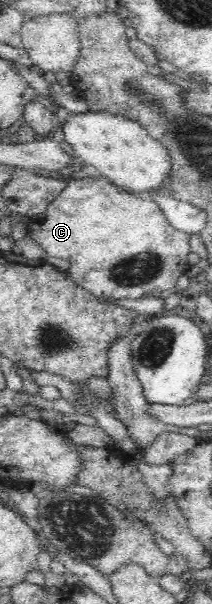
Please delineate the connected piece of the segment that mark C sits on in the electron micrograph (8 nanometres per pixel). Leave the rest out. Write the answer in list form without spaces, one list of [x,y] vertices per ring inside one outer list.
[[[105,176],[98,177],[88,177],[81,179],[69,178],[67,180],[65,188],[60,192],[59,196],[47,208],[29,219],[29,234],[35,242],[41,245],[41,248],[45,250],[50,257],[58,257],[59,259],[64,259],[67,261],[70,267],[70,274],[73,277],[73,281],[80,285],[85,291],[88,291],[92,296],[97,298],[109,298],[112,300],[121,300],[121,298],[137,298],[151,297],[151,296],[163,296],[167,290],[175,288],[179,278],[185,274],[185,270],[189,268],[187,266],[187,256],[191,253],[191,248],[189,248],[189,237],[191,234],[183,232],[182,230],[177,230],[169,221],[168,217],[165,216],[165,213],[162,211],[160,204],[148,196],[141,196],[135,193],[129,193],[116,187],[111,183]]]

